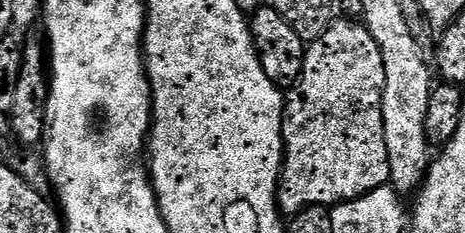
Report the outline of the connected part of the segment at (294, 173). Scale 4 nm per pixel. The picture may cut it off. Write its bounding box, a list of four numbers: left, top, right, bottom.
[278,17,390,217]

